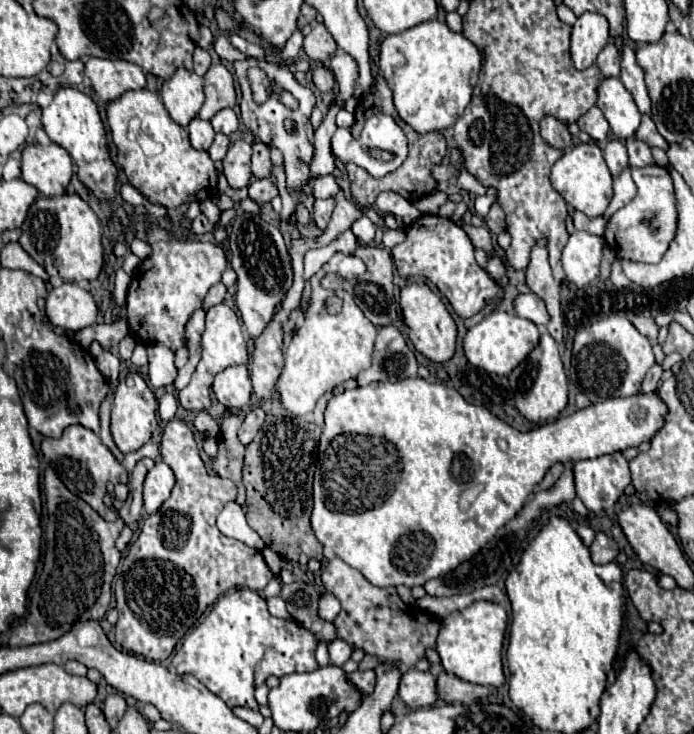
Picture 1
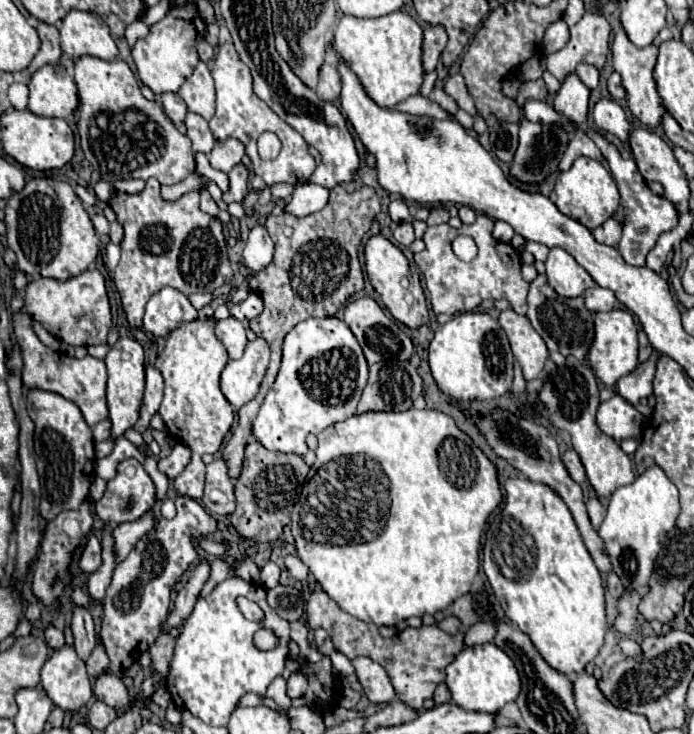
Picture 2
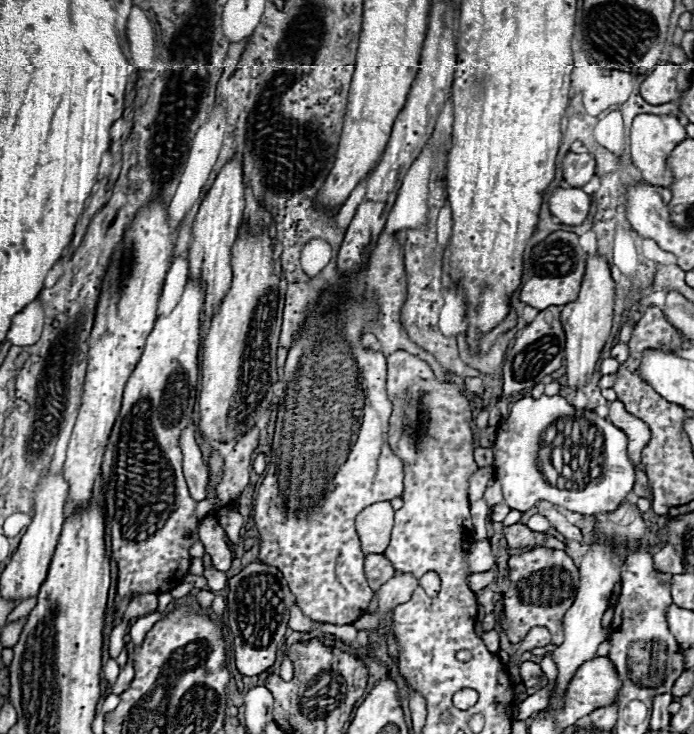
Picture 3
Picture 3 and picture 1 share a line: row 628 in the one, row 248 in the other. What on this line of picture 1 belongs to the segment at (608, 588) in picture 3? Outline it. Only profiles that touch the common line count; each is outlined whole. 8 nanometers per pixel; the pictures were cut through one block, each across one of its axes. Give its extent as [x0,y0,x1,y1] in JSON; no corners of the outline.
[562,232,604,288]

